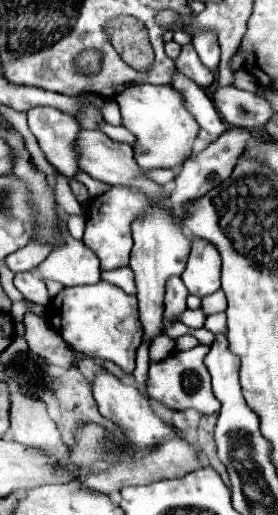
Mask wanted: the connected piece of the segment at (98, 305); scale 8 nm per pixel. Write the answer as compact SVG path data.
M110 282L94 286L64 288L48 304L48 322L54 326L70 348L92 358L104 358L118 364L128 376L136 364L136 350L142 344L142 324L138 316L136 296L126 294Z

